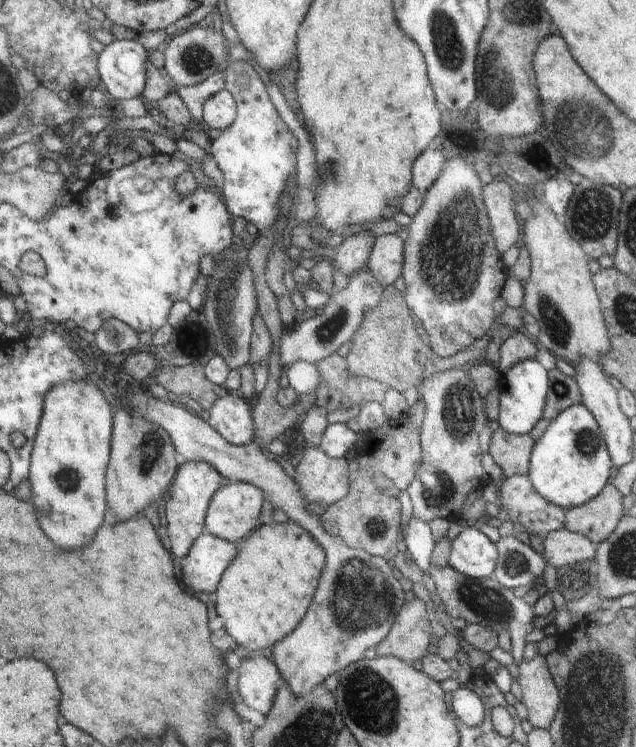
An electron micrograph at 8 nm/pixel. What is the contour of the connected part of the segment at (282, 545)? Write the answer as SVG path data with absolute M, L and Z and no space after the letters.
M290 521L285 524L273 522L268 526L263 525L239 547L242 552L238 552L238 560L230 564L226 580L221 580L220 587L216 591L216 610L224 619L224 628L240 646L260 653L280 643L300 626L298 622L304 618L308 604L312 602L312 594L324 568L324 548L320 548L320 544L306 532L305 528Z

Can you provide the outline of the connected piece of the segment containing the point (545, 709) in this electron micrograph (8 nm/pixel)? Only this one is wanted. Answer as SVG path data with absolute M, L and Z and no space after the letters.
M545 657L522 661L513 669L522 688L523 703L533 728L549 730L560 706L560 690L546 667Z

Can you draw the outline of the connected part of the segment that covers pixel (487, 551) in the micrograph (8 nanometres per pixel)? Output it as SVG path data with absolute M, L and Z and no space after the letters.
M463 528L451 542L449 566L462 576L490 578L496 560L496 546L476 528Z

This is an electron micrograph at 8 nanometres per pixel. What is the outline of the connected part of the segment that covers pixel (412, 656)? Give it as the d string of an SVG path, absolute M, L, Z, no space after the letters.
M410 596L392 624L390 633L377 645L377 657L392 656L412 663L422 660L430 644L430 620L426 616L426 606L418 596Z

